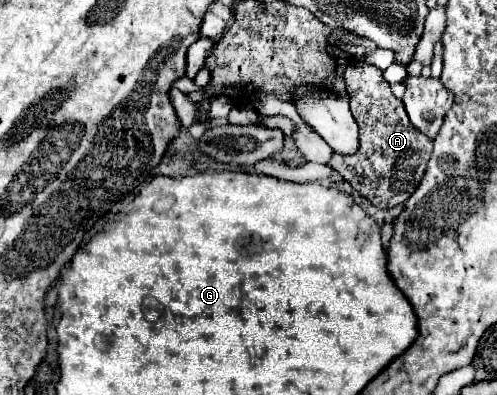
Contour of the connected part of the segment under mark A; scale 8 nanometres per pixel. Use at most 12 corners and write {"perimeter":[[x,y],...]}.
{"perimeter":[[382,70],[344,72],[360,146],[328,166],[374,206],[404,204],[432,140]]}

